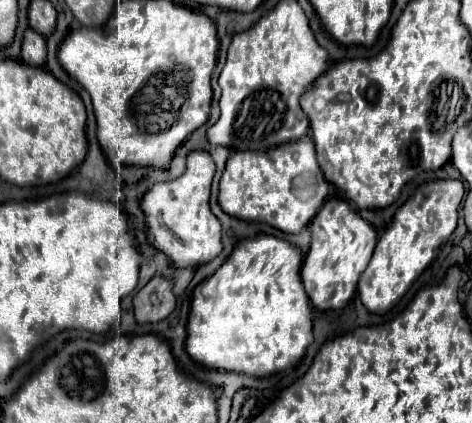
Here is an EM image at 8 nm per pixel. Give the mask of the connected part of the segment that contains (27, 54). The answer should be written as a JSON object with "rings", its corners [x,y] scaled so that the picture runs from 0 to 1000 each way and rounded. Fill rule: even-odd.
{"rings":[[[55,69],[51,78],[47,144],[68,158],[89,158],[97,149],[97,92],[72,69]]]}

